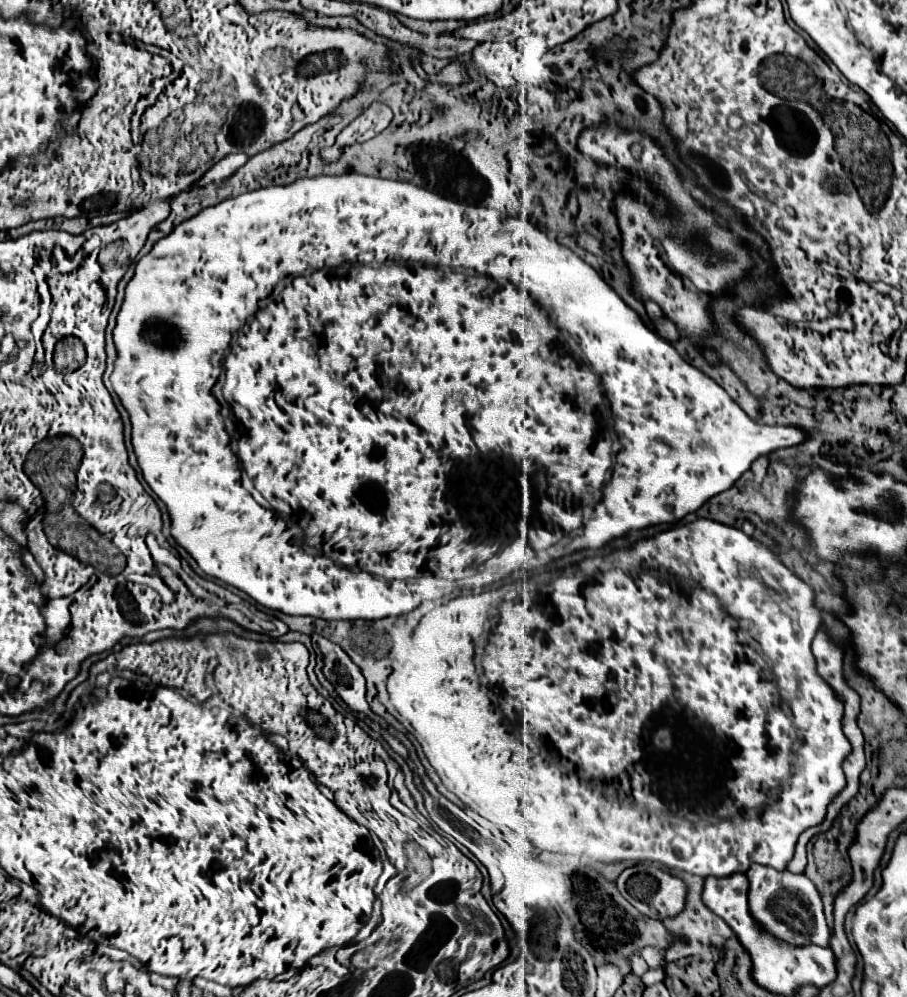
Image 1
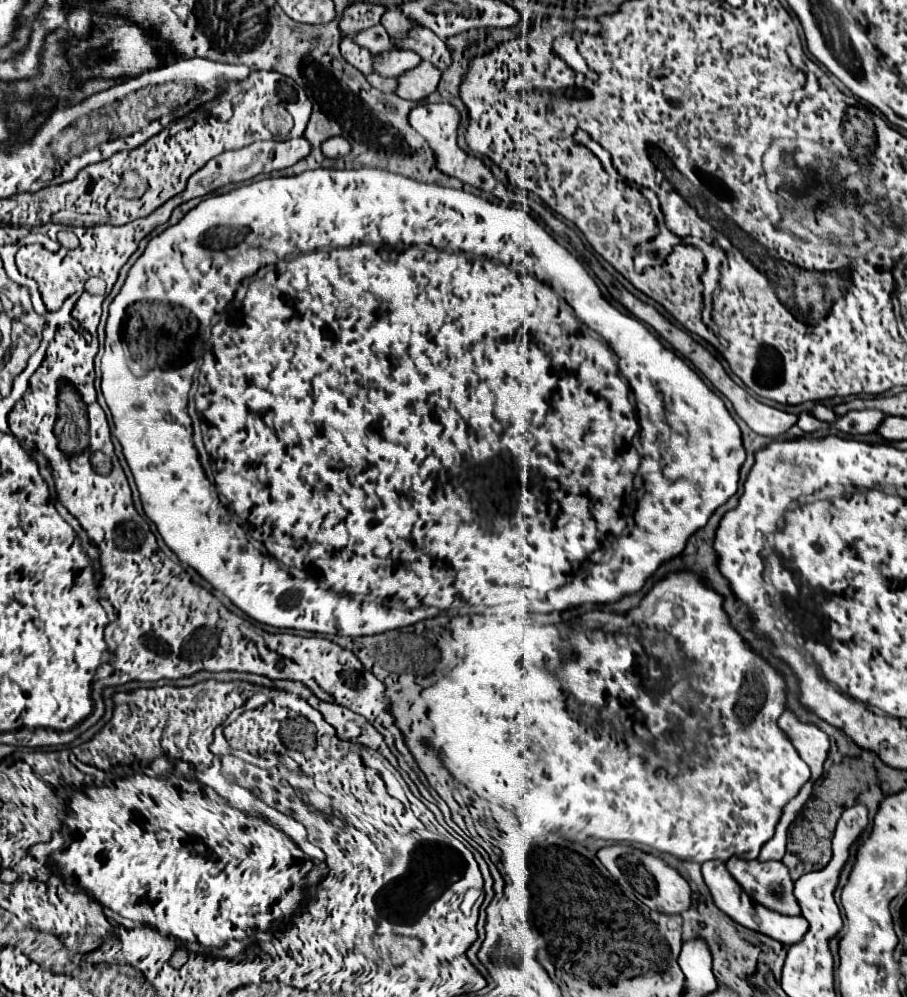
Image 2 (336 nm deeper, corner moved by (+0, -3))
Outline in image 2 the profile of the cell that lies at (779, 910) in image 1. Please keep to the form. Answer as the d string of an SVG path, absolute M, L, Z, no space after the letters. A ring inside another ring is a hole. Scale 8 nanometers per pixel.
M727 860L727 870L743 886L751 898L779 914L801 914L793 896L793 880L783 862L759 862L759 860Z

